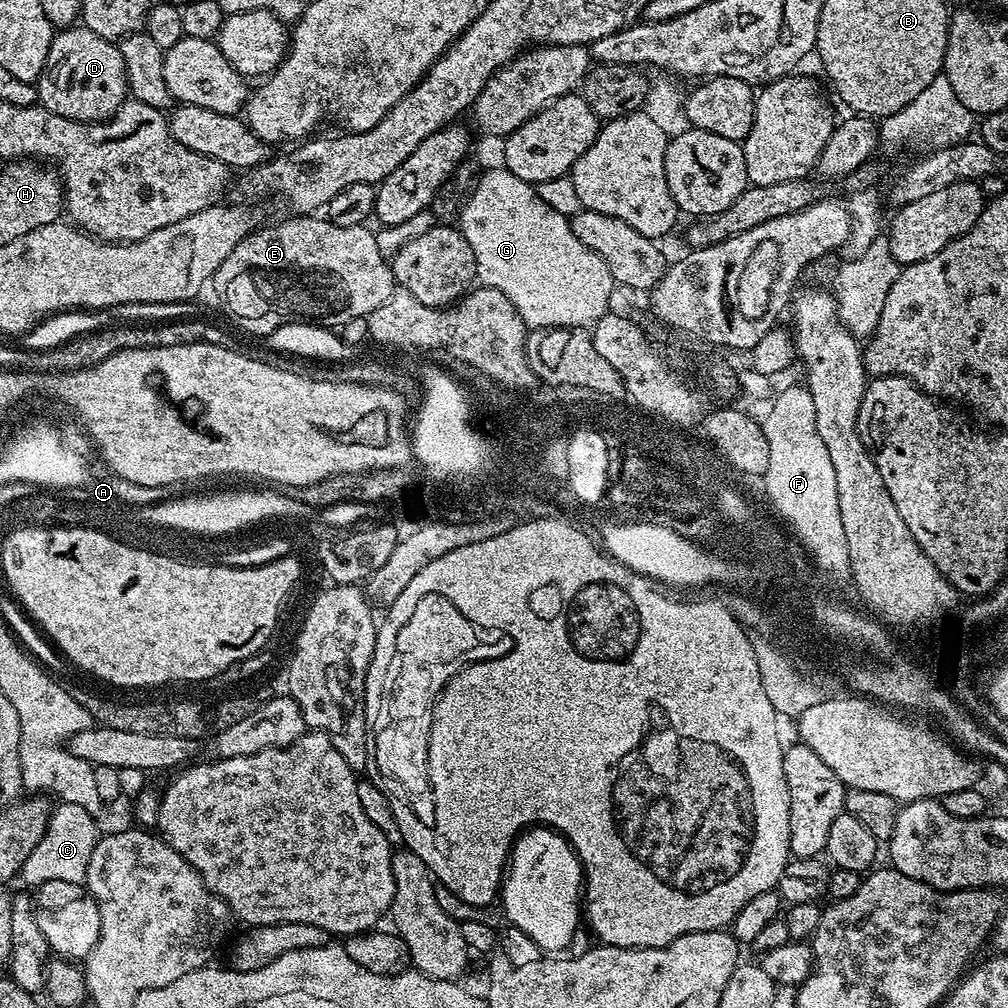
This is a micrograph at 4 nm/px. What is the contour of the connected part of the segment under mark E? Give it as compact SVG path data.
M316 214L289 217L269 228L257 227L245 240L238 242L210 281L211 287L216 287L217 298L242 331L267 338L272 331L288 323L308 323L336 330L339 324L363 321L390 298L394 290L392 270L389 261L379 252L371 227L338 226Z

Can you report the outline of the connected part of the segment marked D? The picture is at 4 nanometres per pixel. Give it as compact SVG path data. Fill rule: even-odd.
M73 26L57 31L46 54L46 66L40 79L35 81L39 107L50 110L62 118L71 120L109 120L124 104L129 95L126 66L122 62L119 47L113 41L94 34L89 28Z

